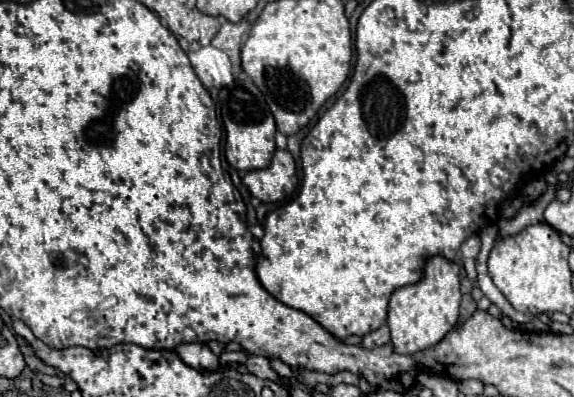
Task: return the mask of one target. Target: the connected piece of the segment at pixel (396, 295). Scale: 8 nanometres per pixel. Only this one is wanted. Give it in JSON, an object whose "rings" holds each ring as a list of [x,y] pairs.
{"rings":[[[442,255],[428,257],[424,261],[422,279],[396,289],[390,297],[388,327],[396,353],[408,355],[436,345],[456,325],[460,317],[460,299],[460,267]]]}

